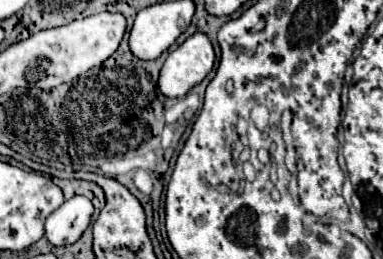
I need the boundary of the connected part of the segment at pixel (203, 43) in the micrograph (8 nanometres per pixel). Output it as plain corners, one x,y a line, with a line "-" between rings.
205,33
191,35
175,51
169,53
159,77
159,91
165,97
185,97
213,69
215,49

